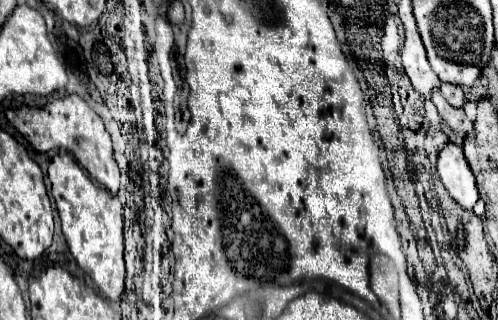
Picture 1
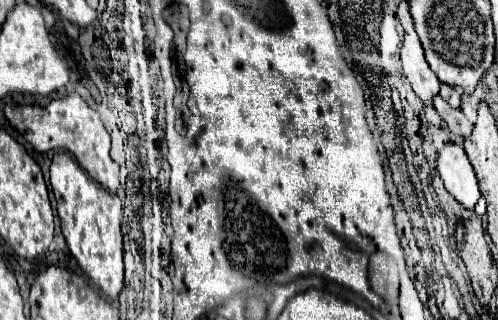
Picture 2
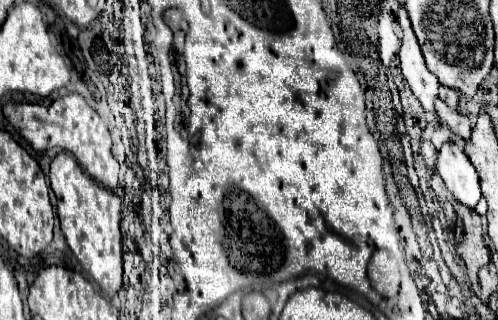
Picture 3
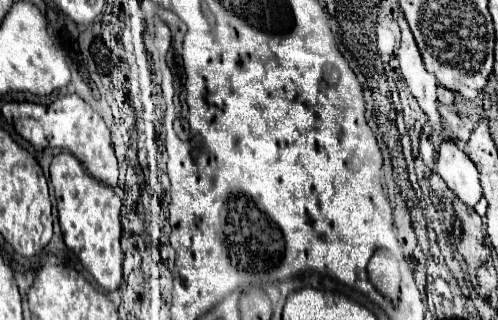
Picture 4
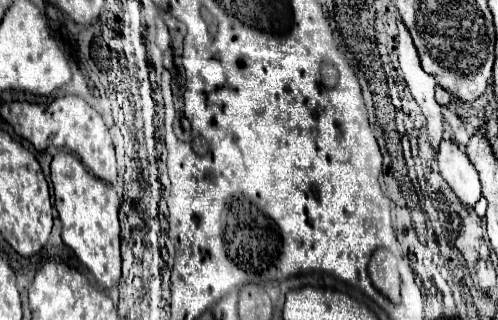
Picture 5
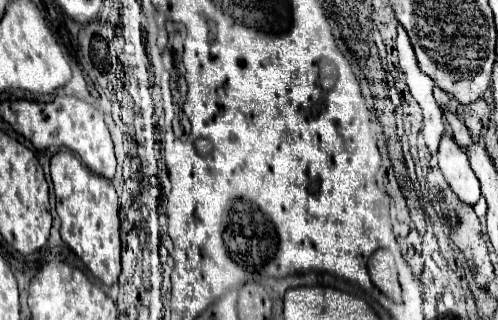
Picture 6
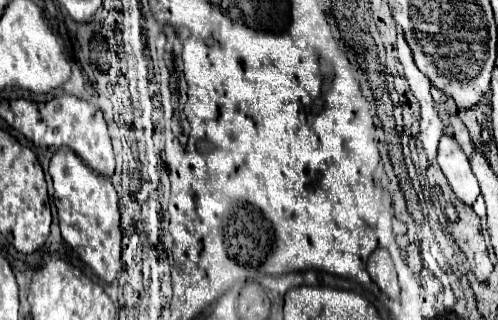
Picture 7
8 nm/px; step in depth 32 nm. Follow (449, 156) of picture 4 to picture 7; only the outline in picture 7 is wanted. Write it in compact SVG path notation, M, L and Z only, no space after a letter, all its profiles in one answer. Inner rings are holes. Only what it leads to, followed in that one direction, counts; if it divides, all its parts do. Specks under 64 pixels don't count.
M444 134L440 138L436 160L438 160L444 176L448 178L454 194L458 196L458 200L462 200L464 204L474 204L474 200L480 194L478 180L472 174L466 154L462 152L462 148L456 144L456 140L452 136Z

